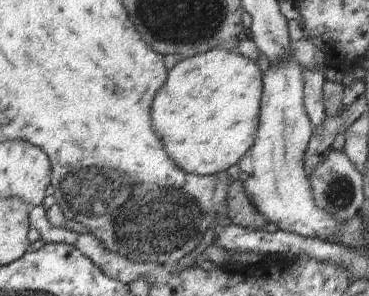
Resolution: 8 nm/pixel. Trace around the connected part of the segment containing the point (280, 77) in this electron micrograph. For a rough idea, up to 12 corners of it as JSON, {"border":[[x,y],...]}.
{"border":[[303,66],[262,74],[250,203],[279,231],[327,241],[345,224],[315,204]]}

